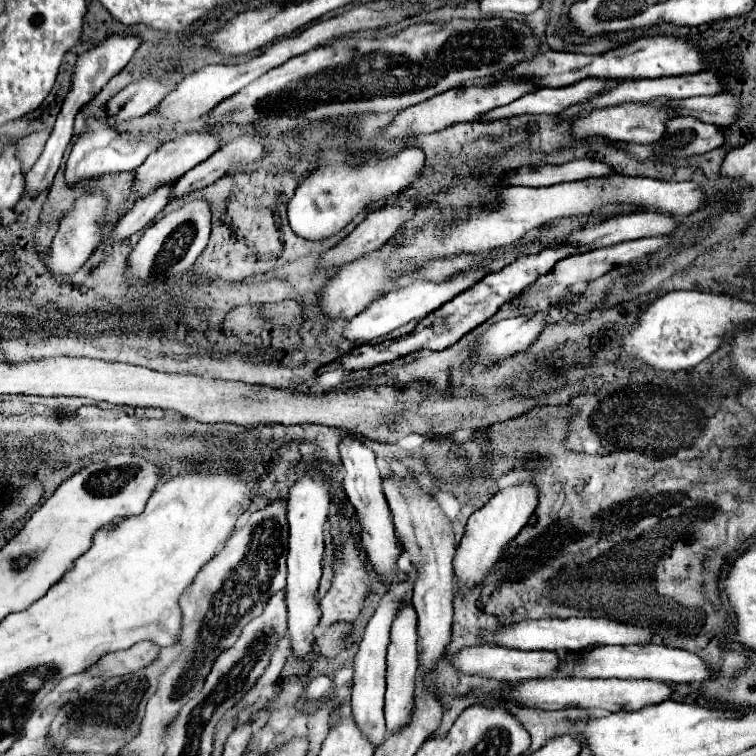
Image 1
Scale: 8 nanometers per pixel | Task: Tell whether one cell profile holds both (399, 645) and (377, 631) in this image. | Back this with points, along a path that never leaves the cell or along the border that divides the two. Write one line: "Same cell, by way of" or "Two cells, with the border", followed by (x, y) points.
Two cells, with the border (385, 724), (384, 708), (387, 690), (385, 675), (387, 647), (390, 643), (390, 628), (394, 618), (397, 617), (397, 611), (405, 603), (410, 602)

